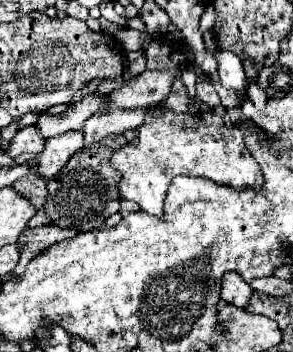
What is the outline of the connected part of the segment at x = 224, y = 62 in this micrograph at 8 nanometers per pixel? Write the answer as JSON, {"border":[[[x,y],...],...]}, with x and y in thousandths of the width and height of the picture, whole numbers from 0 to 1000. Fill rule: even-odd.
{"border":[[[737,142],[730,159],[737,159],[744,182],[751,182],[744,210],[751,210],[758,244],[826,250],[826,244],[846,239],[819,159],[805,159],[805,153],[792,153],[792,148],[771,148],[771,142]]]}

